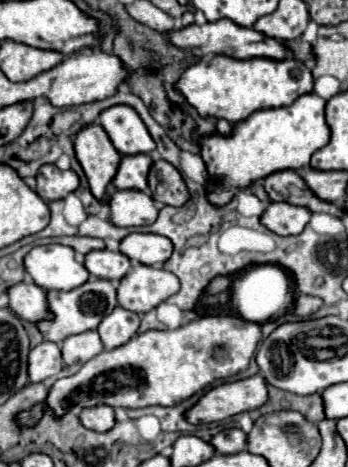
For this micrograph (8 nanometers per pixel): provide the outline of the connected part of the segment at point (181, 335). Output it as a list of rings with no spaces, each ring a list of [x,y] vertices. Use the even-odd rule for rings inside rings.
[[[204,316],[176,330],[148,330],[134,336],[126,346],[100,352],[76,374],[58,378],[50,386],[42,404],[34,404],[34,408],[16,414],[18,428],[34,428],[46,410],[52,410],[56,418],[62,418],[76,406],[176,406],[192,398],[196,392],[212,386],[216,380],[230,378],[240,370],[246,370],[260,338],[262,332],[258,324],[250,324],[236,316]],[[216,350],[224,350],[226,356],[214,356]]]

